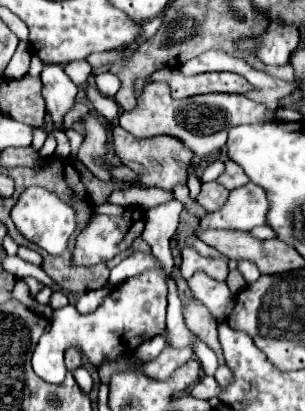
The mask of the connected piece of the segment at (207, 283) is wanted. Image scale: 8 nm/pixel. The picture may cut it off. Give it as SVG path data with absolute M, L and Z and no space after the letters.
M196 272L188 280L188 286L192 296L198 298L202 304L206 304L206 308L212 312L214 318L226 318L232 312L234 296L224 282L216 282L204 272Z

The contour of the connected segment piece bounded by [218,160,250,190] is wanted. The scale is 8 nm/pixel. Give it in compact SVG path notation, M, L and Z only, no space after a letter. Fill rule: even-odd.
M228 160L228 162L226 162L226 172L218 178L218 182L220 182L222 186L226 186L228 190L234 190L234 188L240 188L240 186L248 184L250 178L244 174L244 170L242 170L236 162Z

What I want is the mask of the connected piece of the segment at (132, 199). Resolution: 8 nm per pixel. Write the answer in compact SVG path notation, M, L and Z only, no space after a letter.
M132 186L126 192L112 192L112 196L108 198L110 204L120 204L120 206L134 206L134 208L152 208L152 206L160 206L164 202L170 202L174 198L172 192L162 190L162 188L140 188L140 186Z

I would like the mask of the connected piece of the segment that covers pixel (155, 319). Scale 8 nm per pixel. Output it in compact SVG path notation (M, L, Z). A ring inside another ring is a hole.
M158 270L128 278L118 288L114 288L106 296L102 306L92 314L80 314L76 310L76 306L72 306L72 304L68 304L60 310L54 310L52 328L50 328L50 332L46 332L40 338L38 348L32 356L34 372L46 382L50 382L50 378L60 380L62 378L64 348L70 348L70 346L80 348L94 366L100 366L104 360L112 360L112 358L124 354L126 344L132 344L132 350L134 350L144 340L160 334L164 330L164 324L166 324L168 288L166 288L164 278L166 276Z

